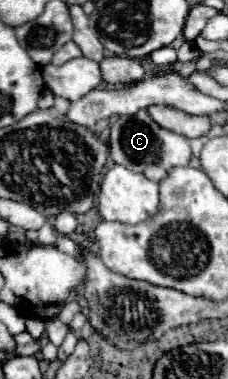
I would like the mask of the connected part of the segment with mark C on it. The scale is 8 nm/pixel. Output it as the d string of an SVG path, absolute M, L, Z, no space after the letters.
M140 110L138 114L134 114L130 118L118 116L116 122L112 122L108 146L110 146L110 156L116 164L122 164L132 172L140 172L154 182L164 180L168 176L168 172L176 166L188 166L190 158L192 158L188 138L162 130L158 124L152 122L152 118L146 114L146 110Z

